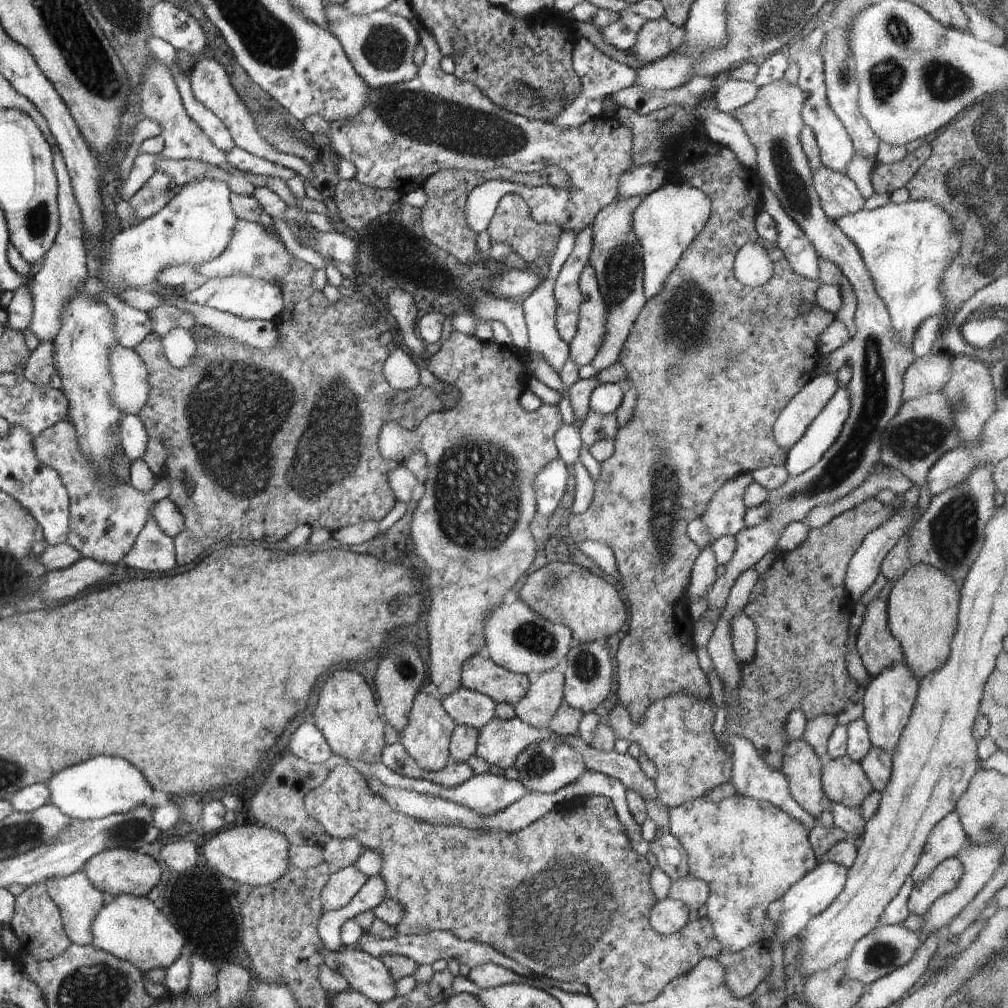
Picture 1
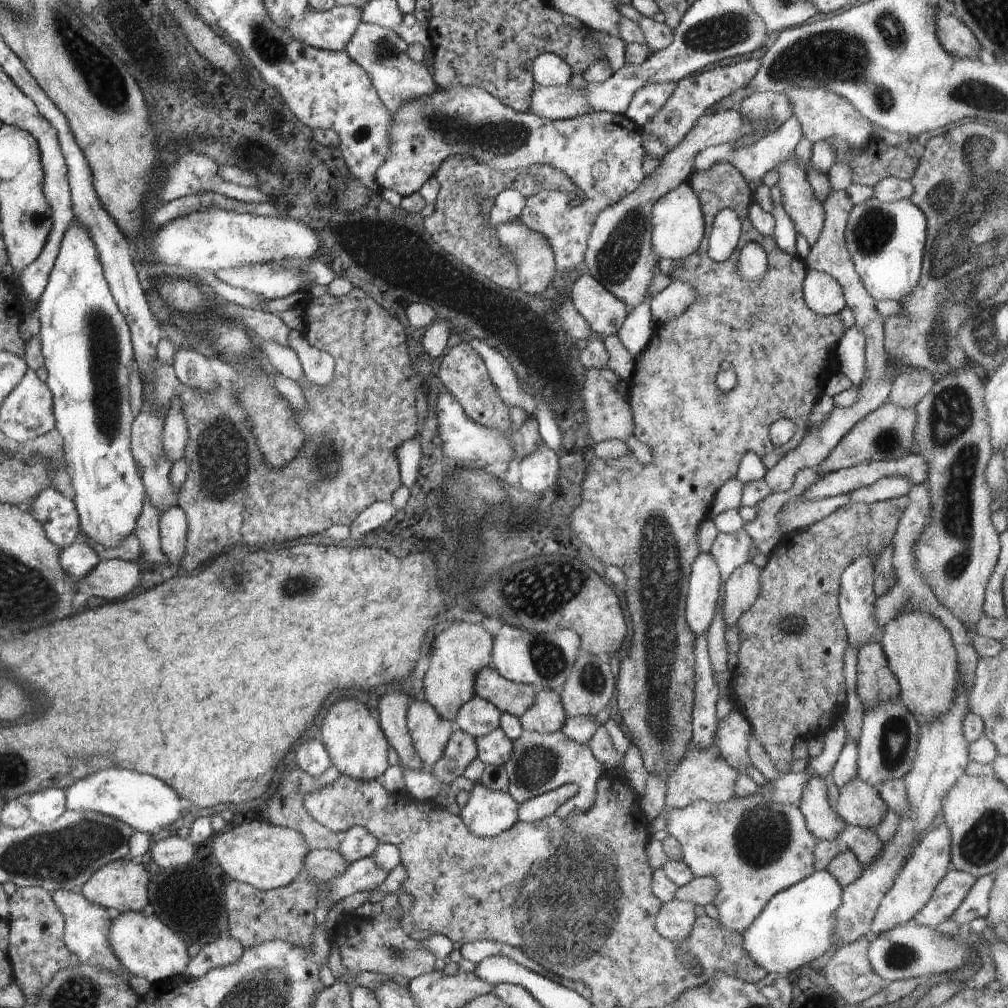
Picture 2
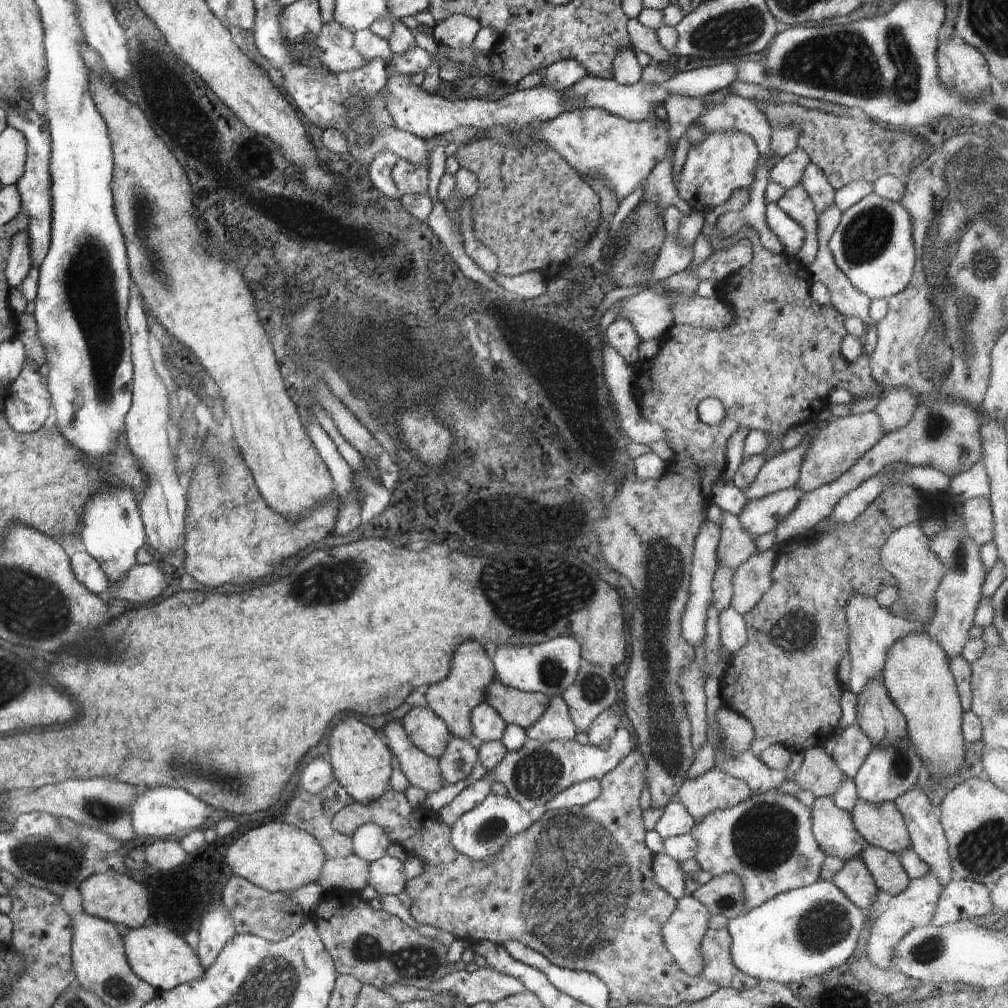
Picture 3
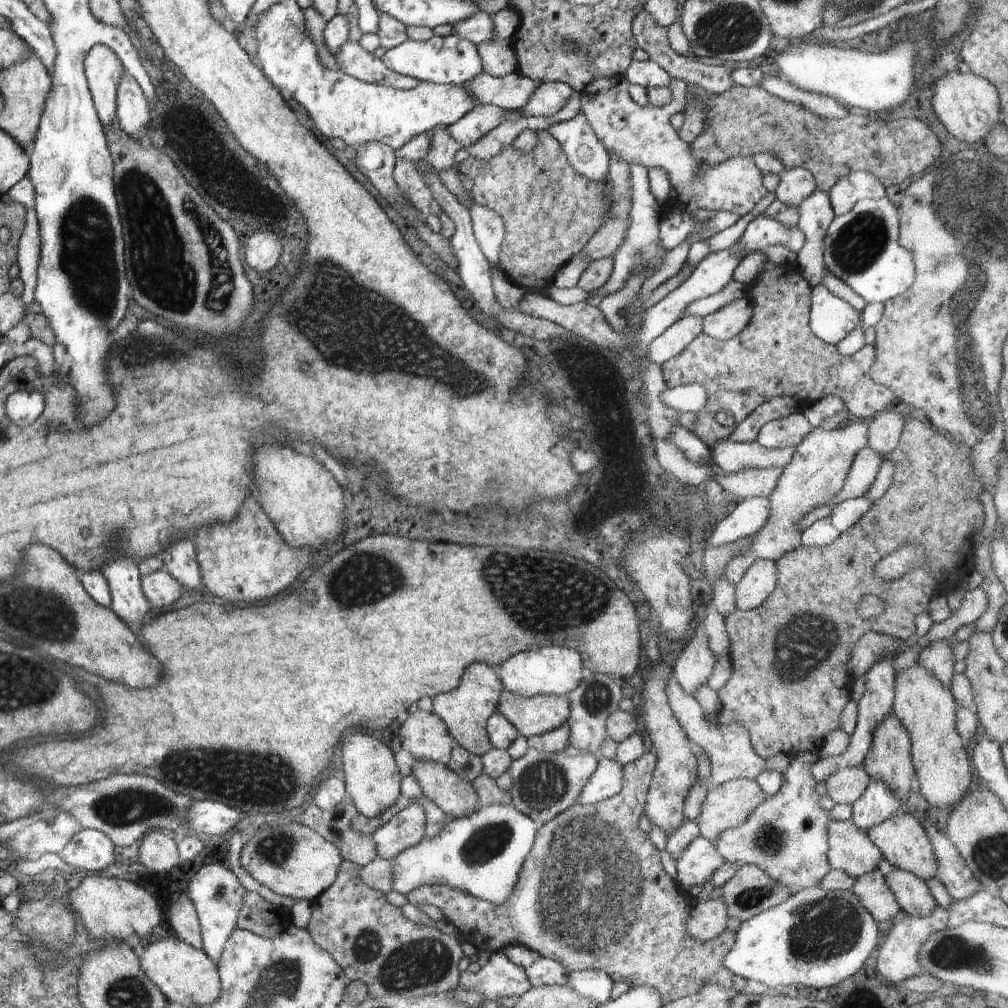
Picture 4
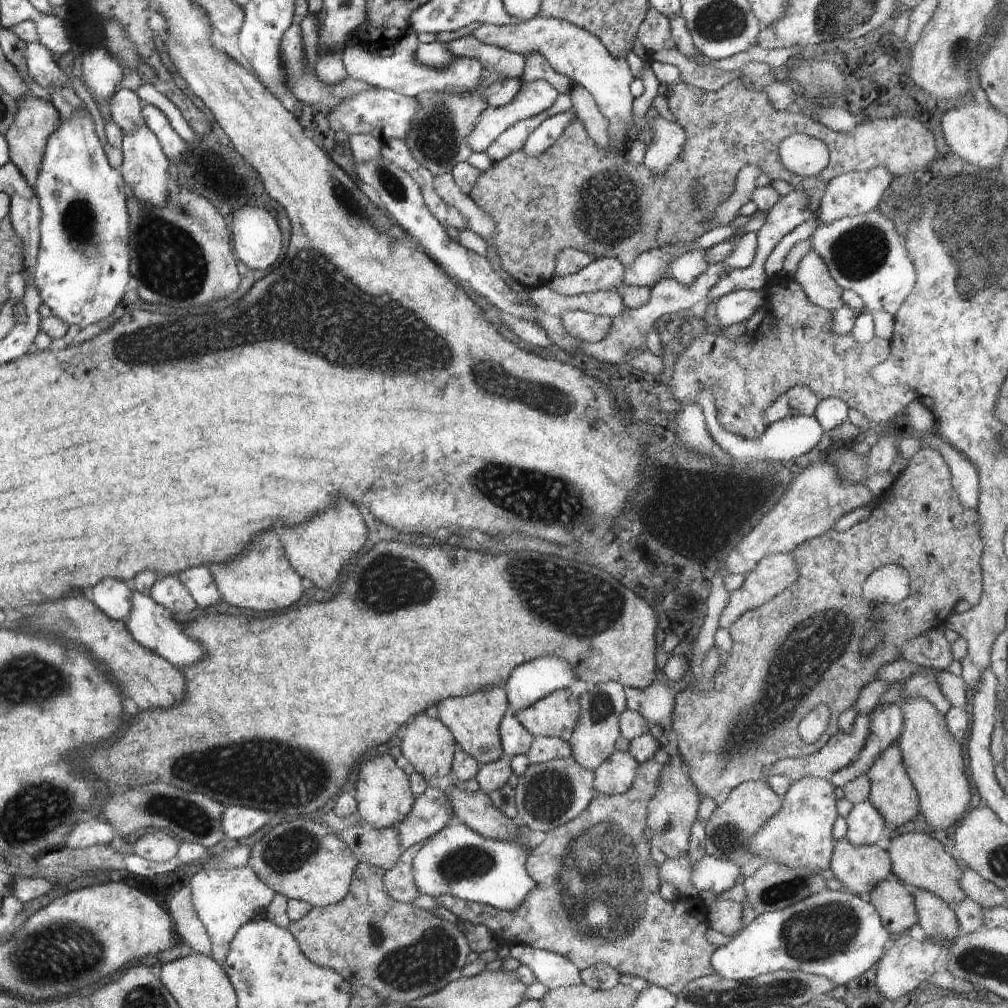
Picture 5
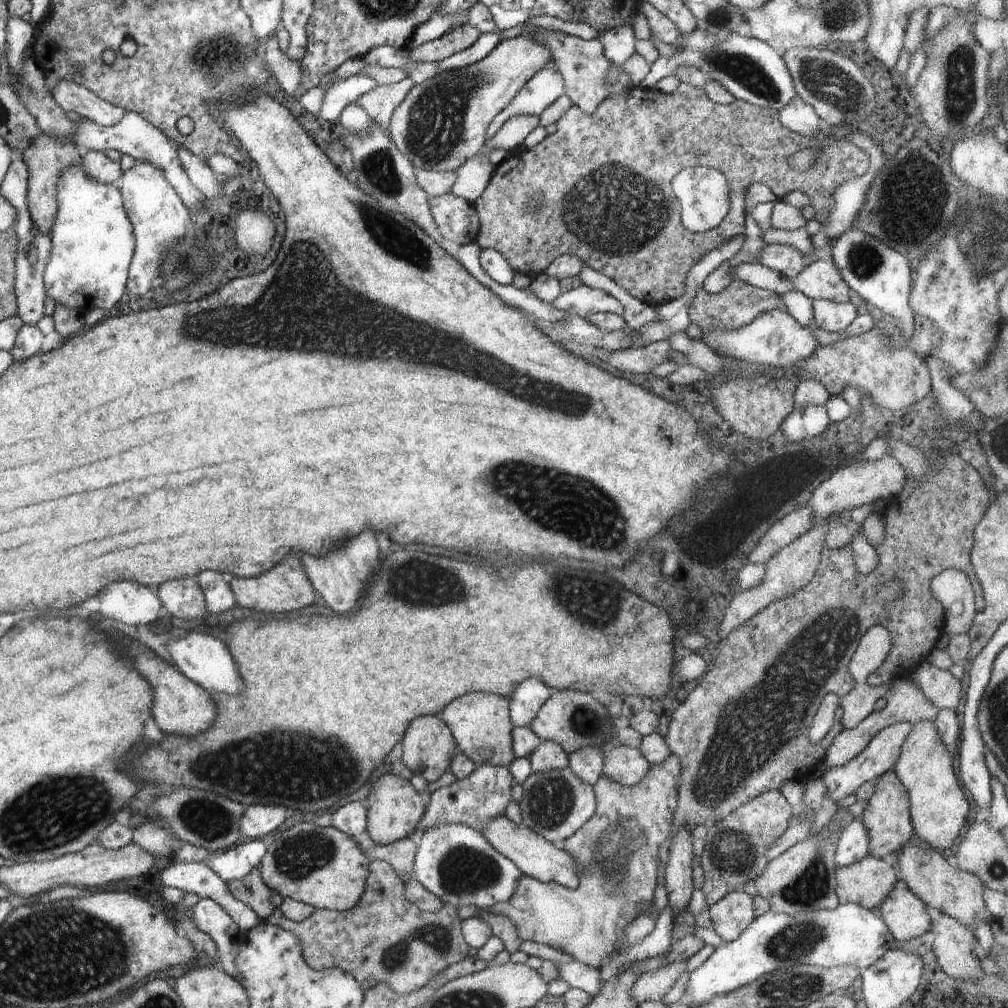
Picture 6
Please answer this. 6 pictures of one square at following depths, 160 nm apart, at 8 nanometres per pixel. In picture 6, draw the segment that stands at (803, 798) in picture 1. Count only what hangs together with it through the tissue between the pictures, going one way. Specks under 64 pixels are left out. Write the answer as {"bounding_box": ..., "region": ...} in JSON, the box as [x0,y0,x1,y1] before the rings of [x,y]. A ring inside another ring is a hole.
{"bounding_box":[834,855,900,911],"region":[[[869,855],[847,867],[834,868],[839,902],[856,903],[871,911],[878,911],[900,879],[892,865]]]}

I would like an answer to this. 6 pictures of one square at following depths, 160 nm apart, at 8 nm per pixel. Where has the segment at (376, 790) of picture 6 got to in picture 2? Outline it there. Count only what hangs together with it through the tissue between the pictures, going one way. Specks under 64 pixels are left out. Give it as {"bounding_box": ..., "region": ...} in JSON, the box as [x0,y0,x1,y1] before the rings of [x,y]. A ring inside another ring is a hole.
{"bounding_box":[320,699,389,781],"region":[[[354,699],[339,700],[328,708],[324,715],[320,732],[323,745],[326,747],[330,760],[340,774],[348,775],[358,780],[375,781],[389,767],[387,759],[388,744],[377,715],[372,714],[362,703]]]}

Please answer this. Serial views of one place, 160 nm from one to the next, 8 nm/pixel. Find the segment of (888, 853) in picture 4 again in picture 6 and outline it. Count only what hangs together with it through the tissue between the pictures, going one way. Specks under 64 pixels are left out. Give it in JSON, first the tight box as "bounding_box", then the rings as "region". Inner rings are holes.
{"bounding_box":[898,845,994,931],"region":[[[904,845],[898,852],[898,876],[907,887],[925,905],[936,908],[938,912],[947,914],[972,931],[972,926],[978,923],[988,923],[994,919],[988,910],[983,897],[983,882],[972,873],[952,867],[941,852],[922,846]]]}

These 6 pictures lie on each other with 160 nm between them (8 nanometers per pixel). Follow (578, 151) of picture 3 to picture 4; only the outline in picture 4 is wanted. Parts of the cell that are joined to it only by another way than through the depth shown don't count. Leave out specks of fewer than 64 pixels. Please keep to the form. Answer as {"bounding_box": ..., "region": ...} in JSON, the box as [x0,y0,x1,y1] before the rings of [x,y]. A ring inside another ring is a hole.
{"bounding_box":[581,75,766,217],"region":[[[598,75],[581,92],[581,111],[609,154],[615,154],[628,164],[664,169],[673,188],[672,204],[690,214],[698,209],[706,209],[730,211],[741,217],[766,196],[763,174],[751,157],[732,157],[719,165],[702,166],[692,156],[691,146],[678,136],[669,121],[670,116],[685,110],[688,85],[683,80],[672,79],[667,84],[671,101],[661,106],[640,106],[629,96],[629,85],[625,76]]]}

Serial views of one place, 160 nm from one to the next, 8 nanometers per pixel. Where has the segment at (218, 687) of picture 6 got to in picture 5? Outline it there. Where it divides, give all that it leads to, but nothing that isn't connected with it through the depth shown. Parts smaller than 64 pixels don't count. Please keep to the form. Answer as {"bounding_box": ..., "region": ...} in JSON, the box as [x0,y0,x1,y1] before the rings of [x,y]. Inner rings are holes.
{"bounding_box":[124,591,204,670],"region":[[[134,591],[130,616],[124,621],[126,628],[138,644],[164,657],[174,669],[183,670],[188,664],[196,664],[204,656],[204,647],[197,640],[191,639],[182,629],[182,625],[172,619],[172,613],[156,604],[150,596]]]}

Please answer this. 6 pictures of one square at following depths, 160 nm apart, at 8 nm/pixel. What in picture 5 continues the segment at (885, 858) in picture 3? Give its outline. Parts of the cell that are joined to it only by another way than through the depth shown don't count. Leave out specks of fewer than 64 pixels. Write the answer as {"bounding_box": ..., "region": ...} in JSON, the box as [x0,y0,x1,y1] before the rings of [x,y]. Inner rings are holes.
{"bounding_box":[913,889,962,946],"region":[[[919,889],[918,894],[913,896],[919,924],[926,936],[934,941],[939,939],[942,946],[950,944],[962,934],[959,929],[957,916],[941,898],[931,892]]]}

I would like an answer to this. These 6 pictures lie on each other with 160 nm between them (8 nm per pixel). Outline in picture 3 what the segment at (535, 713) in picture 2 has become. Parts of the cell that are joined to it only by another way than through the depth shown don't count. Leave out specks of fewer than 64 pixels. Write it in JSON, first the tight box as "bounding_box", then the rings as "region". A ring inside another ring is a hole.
{"bounding_box":[527,696,578,743],"region":[[[561,696],[550,698],[544,714],[527,730],[527,737],[539,743],[578,738],[568,705]]]}

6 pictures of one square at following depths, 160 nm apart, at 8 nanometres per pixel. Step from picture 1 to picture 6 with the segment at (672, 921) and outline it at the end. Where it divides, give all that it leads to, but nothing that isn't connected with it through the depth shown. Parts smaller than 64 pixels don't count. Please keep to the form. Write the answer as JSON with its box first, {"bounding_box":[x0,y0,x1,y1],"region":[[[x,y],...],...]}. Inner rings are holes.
{"bounding_box":[709,889,757,943],"region":[[[742,889],[729,892],[709,907],[709,913],[714,932],[724,943],[736,940],[757,917],[753,898]]]}

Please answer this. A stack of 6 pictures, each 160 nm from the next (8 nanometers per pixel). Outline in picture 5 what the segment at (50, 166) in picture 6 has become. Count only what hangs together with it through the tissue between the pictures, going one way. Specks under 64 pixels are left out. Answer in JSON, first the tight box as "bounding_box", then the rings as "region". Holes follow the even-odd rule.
{"bounding_box":[4,91,61,189],"region":[[[31,91],[16,103],[16,108],[12,126],[4,135],[10,151],[10,160],[22,173],[29,187],[34,189],[48,137],[59,127],[61,118],[52,103],[34,96]]]}

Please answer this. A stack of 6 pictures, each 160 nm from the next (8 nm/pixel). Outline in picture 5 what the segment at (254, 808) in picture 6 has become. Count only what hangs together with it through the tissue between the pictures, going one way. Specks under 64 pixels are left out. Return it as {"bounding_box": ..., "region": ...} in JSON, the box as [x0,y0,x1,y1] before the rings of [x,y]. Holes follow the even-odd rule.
{"bounding_box":[221,805,272,843],"region":[[[238,805],[225,806],[221,822],[225,839],[230,843],[235,843],[240,838],[248,838],[255,832],[263,830],[271,817],[272,814],[262,809]]]}

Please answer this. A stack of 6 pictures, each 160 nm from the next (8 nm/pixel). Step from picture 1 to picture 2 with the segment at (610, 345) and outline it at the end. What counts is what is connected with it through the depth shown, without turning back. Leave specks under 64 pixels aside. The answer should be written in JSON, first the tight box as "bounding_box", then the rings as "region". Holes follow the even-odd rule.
{"bounding_box":[579,110,825,442],"region":[[[737,110],[702,115],[686,133],[683,141],[666,153],[657,169],[646,175],[634,192],[628,193],[620,202],[605,208],[597,216],[587,240],[583,271],[592,275],[608,292],[623,300],[630,310],[645,303],[659,266],[651,241],[651,214],[655,202],[688,182],[694,173],[695,158],[699,152],[711,146],[734,143],[749,134],[753,134],[759,141],[780,127],[773,122],[765,119],[760,125],[750,125]],[[787,161],[776,168],[780,173],[780,179],[776,185],[781,192],[782,208],[789,214],[798,233],[802,234],[812,248],[819,239],[825,223],[825,212],[821,202],[816,198],[812,185],[808,182],[803,166],[796,161]],[[608,368],[604,370],[587,369],[586,374],[584,374],[584,381],[581,384],[581,392],[579,393],[586,409],[586,412],[582,415],[585,416],[588,434],[596,442],[612,440],[612,438],[618,438],[618,440],[626,442],[633,434],[633,416],[629,402],[619,391],[620,382],[621,379],[615,371]]]}

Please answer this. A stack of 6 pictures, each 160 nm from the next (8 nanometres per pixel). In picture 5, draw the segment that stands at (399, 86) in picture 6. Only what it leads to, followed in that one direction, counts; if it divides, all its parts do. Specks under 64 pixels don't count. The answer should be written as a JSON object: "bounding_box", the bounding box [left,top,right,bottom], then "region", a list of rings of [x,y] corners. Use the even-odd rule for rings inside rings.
{"bounding_box":[279,25,380,111],"region":[[[290,25],[290,28],[284,32],[279,42],[279,61],[281,62],[281,69],[285,78],[285,85],[287,92],[294,94],[300,105],[306,107],[306,104],[314,105],[318,104],[323,106],[329,111],[333,111],[338,108],[343,101],[355,97],[357,94],[363,93],[364,91],[378,91],[380,88],[374,85],[369,85],[361,80],[353,79],[352,77],[346,77],[339,85],[335,87],[329,87],[319,82],[317,75],[309,73],[306,68],[304,60],[304,49],[302,46],[302,36],[300,25]]]}

